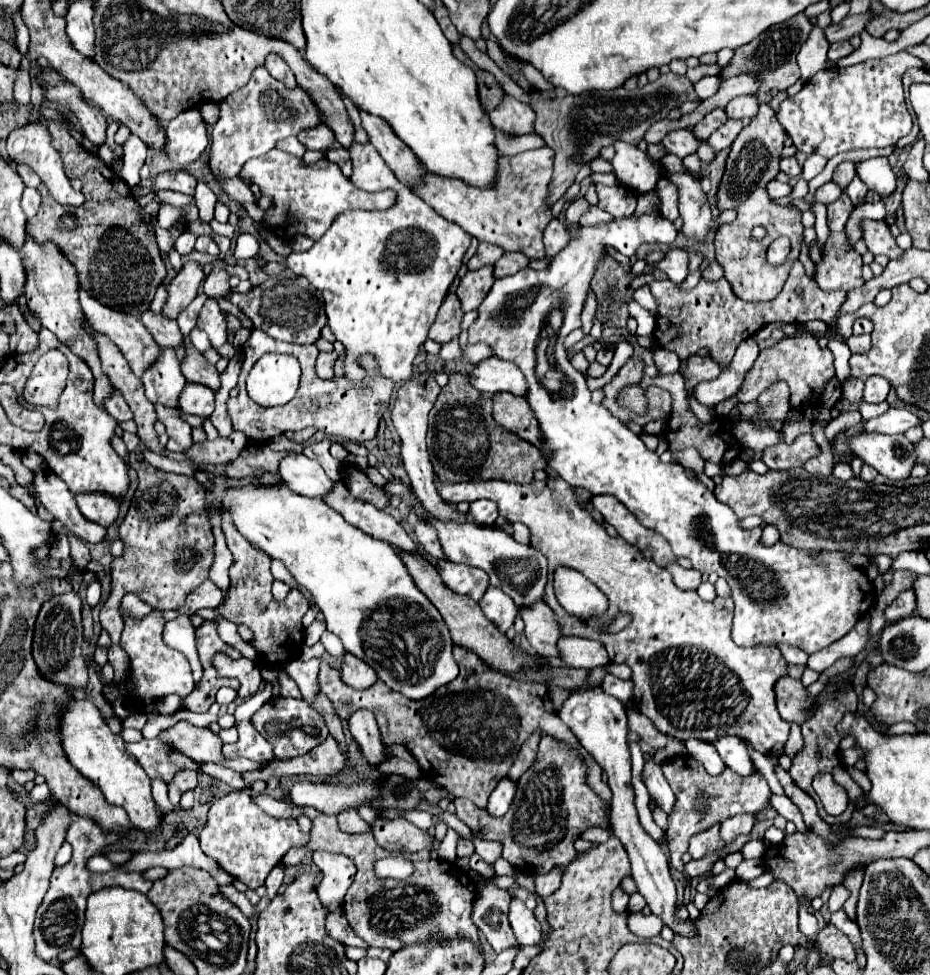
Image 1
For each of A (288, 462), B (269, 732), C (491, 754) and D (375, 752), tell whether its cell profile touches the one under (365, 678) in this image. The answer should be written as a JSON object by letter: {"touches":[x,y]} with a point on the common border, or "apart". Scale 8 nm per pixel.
{"A":{"touches":[365,663]},"B":"apart","C":{"touches":[354,687]},"D":"apart"}

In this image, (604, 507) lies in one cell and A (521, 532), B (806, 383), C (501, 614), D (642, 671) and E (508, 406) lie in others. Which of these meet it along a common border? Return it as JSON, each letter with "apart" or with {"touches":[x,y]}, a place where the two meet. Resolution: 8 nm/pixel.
{"A":"apart","B":"apart","C":"apart","D":{"touches":[640,550]},"E":"apart"}

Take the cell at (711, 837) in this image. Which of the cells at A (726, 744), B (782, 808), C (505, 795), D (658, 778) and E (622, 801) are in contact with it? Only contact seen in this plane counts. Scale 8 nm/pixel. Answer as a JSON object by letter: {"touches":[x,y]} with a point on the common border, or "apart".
{"A":"apart","B":"apart","C":"apart","D":"apart","E":"apart"}

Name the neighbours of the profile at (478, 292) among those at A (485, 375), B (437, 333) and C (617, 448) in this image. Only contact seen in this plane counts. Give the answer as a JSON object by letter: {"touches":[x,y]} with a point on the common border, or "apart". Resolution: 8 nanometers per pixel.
{"A":"apart","B":{"touches":[459,301]},"C":{"touches":[485,295]}}

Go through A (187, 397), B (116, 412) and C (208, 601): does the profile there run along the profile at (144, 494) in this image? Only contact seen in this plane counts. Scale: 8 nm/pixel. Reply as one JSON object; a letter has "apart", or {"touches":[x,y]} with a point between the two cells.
{"A":"apart","B":"apart","C":{"touches":[191,591]}}

